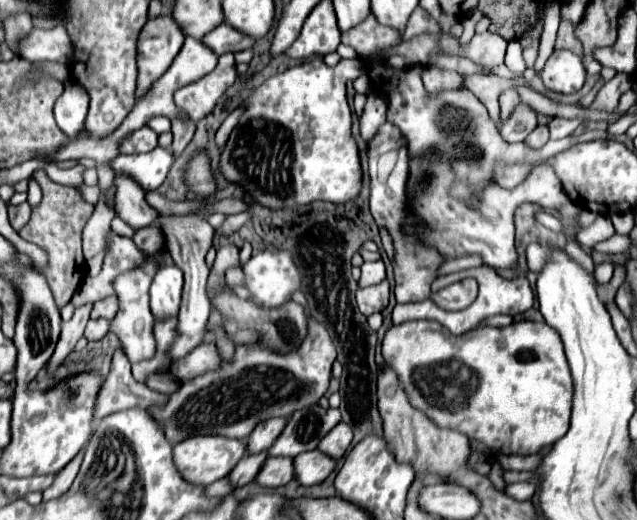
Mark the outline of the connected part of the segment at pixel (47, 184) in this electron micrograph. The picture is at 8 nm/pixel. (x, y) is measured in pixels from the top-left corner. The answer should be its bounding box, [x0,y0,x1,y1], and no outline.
[20,169,94,307]

